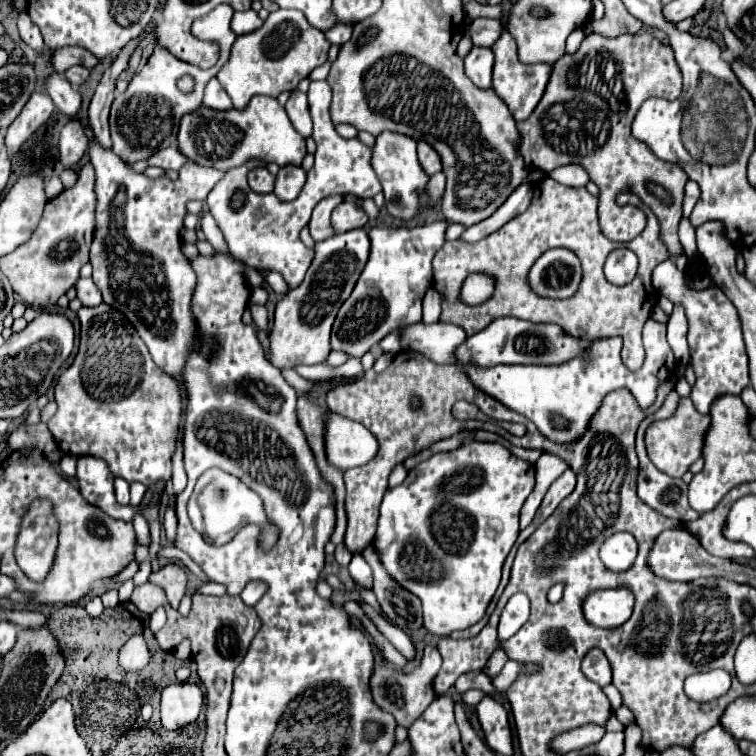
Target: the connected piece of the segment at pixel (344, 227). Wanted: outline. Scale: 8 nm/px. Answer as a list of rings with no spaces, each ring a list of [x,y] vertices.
[[[340,203],[334,211],[332,211],[332,227],[334,227],[334,233],[344,233],[344,231],[350,231],[350,229],[358,229],[358,227],[364,227],[368,223],[368,215],[354,207],[354,203]]]

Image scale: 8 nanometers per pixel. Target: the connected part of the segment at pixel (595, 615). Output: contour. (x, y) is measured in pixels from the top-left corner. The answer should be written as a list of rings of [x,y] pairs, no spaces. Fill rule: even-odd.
[[[626,587],[594,591],[586,597],[586,619],[596,627],[620,627],[632,615],[634,595]]]

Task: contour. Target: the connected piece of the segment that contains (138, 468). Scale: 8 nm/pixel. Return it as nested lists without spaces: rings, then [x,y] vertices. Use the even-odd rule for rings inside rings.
[[[100,303],[96,307],[82,307],[78,311],[78,317],[82,323],[80,351],[54,387],[58,411],[48,421],[48,429],[54,435],[58,449],[72,457],[100,457],[108,463],[114,477],[122,477],[128,483],[138,481],[146,487],[158,481],[166,483],[172,473],[174,437],[182,419],[178,383],[160,367],[156,367],[134,325],[120,311],[112,309],[106,303]]]

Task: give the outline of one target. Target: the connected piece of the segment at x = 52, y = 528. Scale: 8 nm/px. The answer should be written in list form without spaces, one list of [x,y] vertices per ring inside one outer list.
[[[34,499],[22,515],[20,533],[16,537],[16,547],[14,547],[16,563],[30,581],[42,583],[54,565],[56,549],[58,549],[58,521],[54,515],[54,505],[50,503],[50,499]]]

